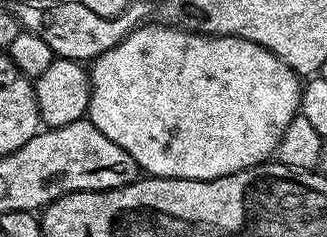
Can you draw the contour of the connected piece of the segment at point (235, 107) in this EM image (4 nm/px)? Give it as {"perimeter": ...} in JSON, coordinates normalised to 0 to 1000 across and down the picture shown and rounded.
{"perimeter":[[[456,89],[416,118],[391,143],[370,181],[349,190],[349,207],[336,207],[324,224],[312,224],[275,266],[275,329],[281,342],[281,388],[275,392],[275,443],[269,447],[266,506],[284,519],[312,561],[324,561],[324,578],[336,578],[336,595],[349,595],[349,612],[361,612],[373,629],[385,629],[385,646],[398,646],[398,662],[410,662],[419,709],[431,726],[450,730],[456,743],[480,755],[664,755],[667,747],[691,747],[713,738],[731,722],[749,722],[768,705],[786,705],[795,688],[817,688],[847,650],[856,616],[856,582],[862,561],[875,561],[875,527],[887,527],[893,498],[917,464],[917,376],[924,363],[920,321],[869,270],[869,262],[844,236],[835,215],[820,215],[801,190],[789,190],[777,173],[752,173],[740,156],[716,156],[713,148],[615,148],[593,131],[569,131],[547,114],[520,114],[511,97],[480,97]]]}

